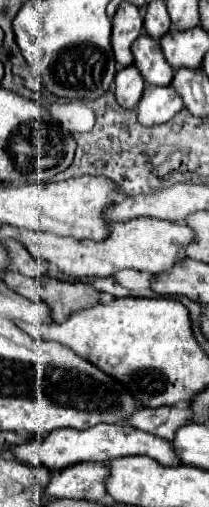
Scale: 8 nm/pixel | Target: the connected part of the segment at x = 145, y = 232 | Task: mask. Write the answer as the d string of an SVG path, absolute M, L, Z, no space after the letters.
M135 218L129 222L111 224L109 236L103 242L95 240L75 240L53 234L37 234L29 230L19 230L17 238L29 248L29 252L49 264L55 264L69 278L105 278L119 270L131 268L149 274L161 274L171 270L185 250L187 242L193 242L193 230L179 222L167 222L157 218Z

